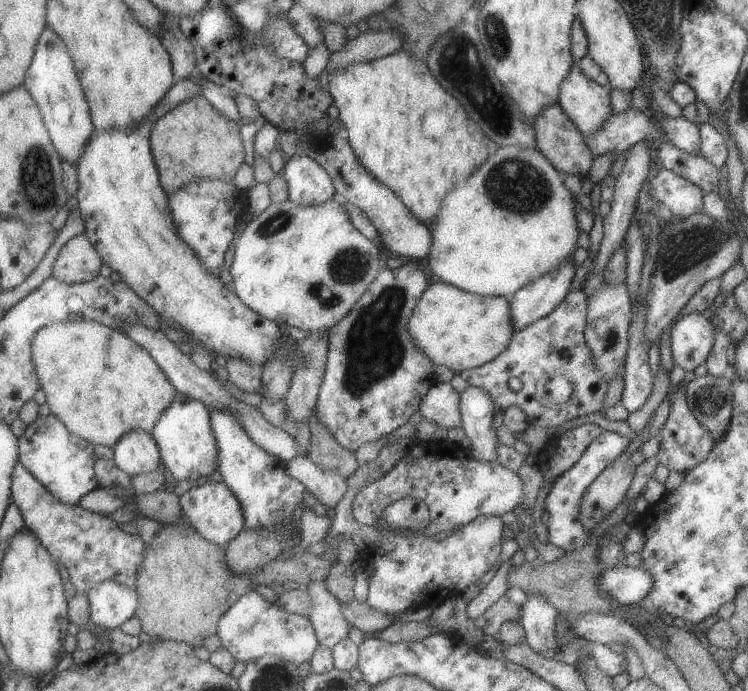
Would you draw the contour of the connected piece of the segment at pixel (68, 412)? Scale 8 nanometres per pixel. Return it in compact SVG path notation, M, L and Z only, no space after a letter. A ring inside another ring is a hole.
M77 320L74 322L55 322L54 324L40 328L40 330L36 332L36 336L32 338L32 362L34 362L34 366L36 366L38 382L47 397L46 402L51 408L51 413L56 415L70 432L81 436L81 438L84 438L84 440L87 440L94 446L98 444L98 446L102 445L108 446L109 448L116 448L118 442L122 440L122 436L128 434L128 432L132 432L132 430L144 430L144 432L152 434L152 428L154 428L156 422L160 420L162 412L172 404L174 396L178 394L174 385L171 384L166 374L162 372L160 366L156 364L156 361L148 354L147 350L144 350L140 344L136 344L124 331L104 326L96 321Z

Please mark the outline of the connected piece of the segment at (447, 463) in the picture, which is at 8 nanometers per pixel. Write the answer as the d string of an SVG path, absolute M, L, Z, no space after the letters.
M416 441L388 474L360 488L352 503L352 514L360 525L377 527L382 522L384 508L406 497L427 504L431 522L424 534L432 537L441 532L450 534L456 528L464 528L478 517L500 516L509 519L513 508L520 506L524 498L524 482L518 473L508 470L498 461L480 462L472 457L462 464L460 450L454 450L452 445Z

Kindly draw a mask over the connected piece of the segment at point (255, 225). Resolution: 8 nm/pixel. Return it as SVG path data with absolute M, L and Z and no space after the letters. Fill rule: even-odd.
M339 198L318 206L298 206L290 199L282 204L271 204L238 234L234 247L230 271L238 298L276 324L288 324L308 332L327 332L348 316L386 266L380 258L382 245L356 230Z

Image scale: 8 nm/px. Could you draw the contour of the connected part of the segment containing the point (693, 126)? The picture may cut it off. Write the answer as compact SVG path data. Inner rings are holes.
M665 116L662 118L662 132L666 139L674 146L681 148L690 154L701 155L700 152L700 130L696 123L683 117L673 118Z

